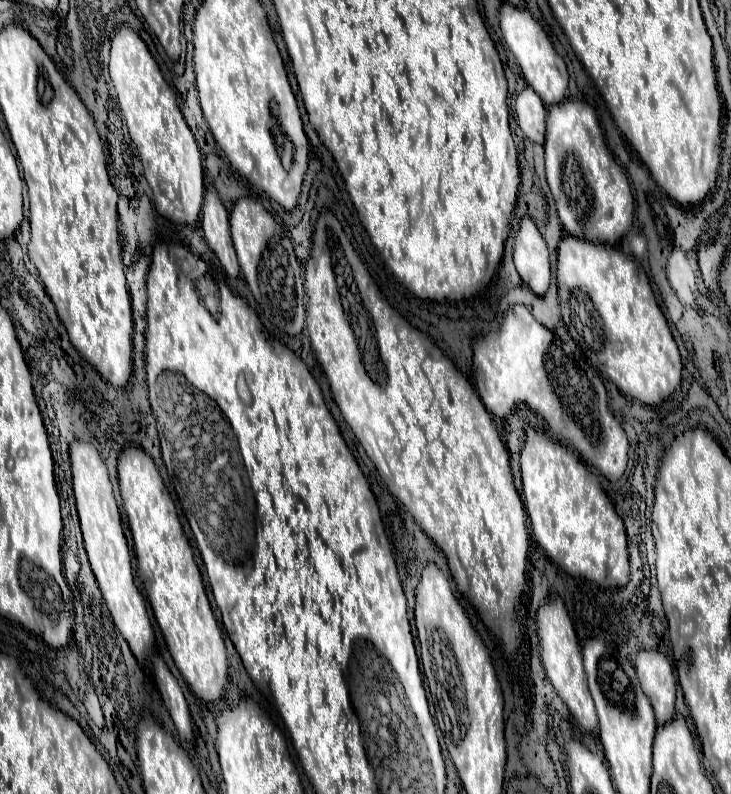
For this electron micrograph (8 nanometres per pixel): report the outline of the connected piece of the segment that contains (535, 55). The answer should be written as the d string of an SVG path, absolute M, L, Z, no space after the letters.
M503 3L501 11L499 11L499 21L501 21L501 33L505 37L505 43L511 49L511 53L515 55L527 85L535 89L535 93L543 99L543 103L547 107L563 101L563 97L567 93L567 81L569 81L567 65L555 53L547 33L533 19L533 15L527 9L519 9L519 7L511 7L511 3Z

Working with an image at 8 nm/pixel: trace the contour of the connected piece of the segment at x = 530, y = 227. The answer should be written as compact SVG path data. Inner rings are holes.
M523 217L521 229L515 237L513 261L517 273L521 275L523 283L535 293L545 295L551 283L551 269L549 269L549 251L547 243L537 231L535 223L529 217Z

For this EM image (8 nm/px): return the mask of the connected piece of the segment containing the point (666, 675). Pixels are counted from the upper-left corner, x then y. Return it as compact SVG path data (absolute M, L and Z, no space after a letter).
M639 651L635 671L643 693L649 697L657 725L665 725L675 715L675 677L669 659L657 651Z

